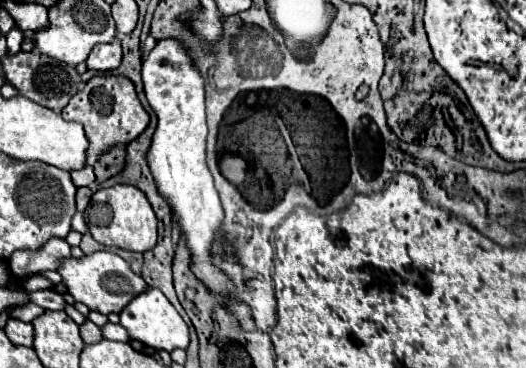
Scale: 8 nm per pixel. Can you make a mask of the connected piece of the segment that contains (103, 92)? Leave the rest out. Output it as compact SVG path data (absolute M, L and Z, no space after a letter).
M95 75L91 81L87 81L83 91L71 97L69 105L63 109L61 115L65 119L79 121L85 127L89 139L89 151L87 151L89 163L93 163L99 157L99 153L105 151L107 147L131 143L145 131L149 123L149 115L139 103L133 83L127 77L115 77L115 75Z

